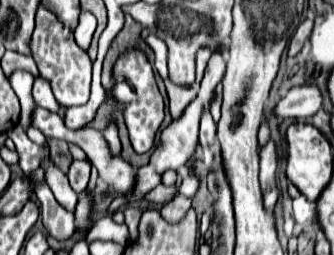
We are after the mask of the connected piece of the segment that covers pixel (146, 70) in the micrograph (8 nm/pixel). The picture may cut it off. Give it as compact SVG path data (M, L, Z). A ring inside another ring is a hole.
M127 51L115 65L113 69L113 75L121 75L121 79L125 79L133 91L135 91L135 99L125 107L125 123L127 123L127 129L129 129L129 137L131 137L131 145L137 153L147 153L153 143L155 143L155 135L163 123L163 97L157 89L157 83L155 83L155 73L153 73L153 67L151 63L147 61L145 53L143 51Z

